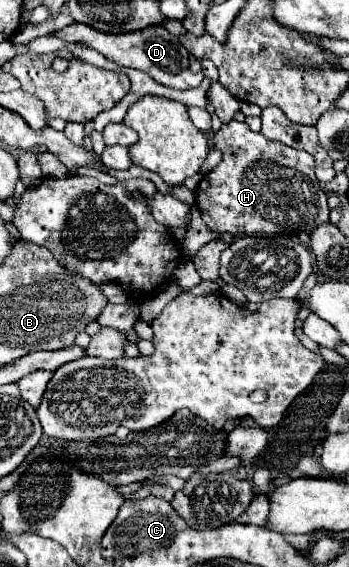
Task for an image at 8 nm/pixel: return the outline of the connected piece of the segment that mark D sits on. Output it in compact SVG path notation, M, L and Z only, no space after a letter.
M74 23L56 33L64 41L82 43L86 47L92 47L100 51L108 61L120 65L120 67L132 67L148 73L154 81L172 87L172 89L194 89L202 83L202 73L190 73L188 71L188 51L176 41L176 37L166 31L164 27L146 27L132 33L104 33L98 29L92 29L90 25Z

